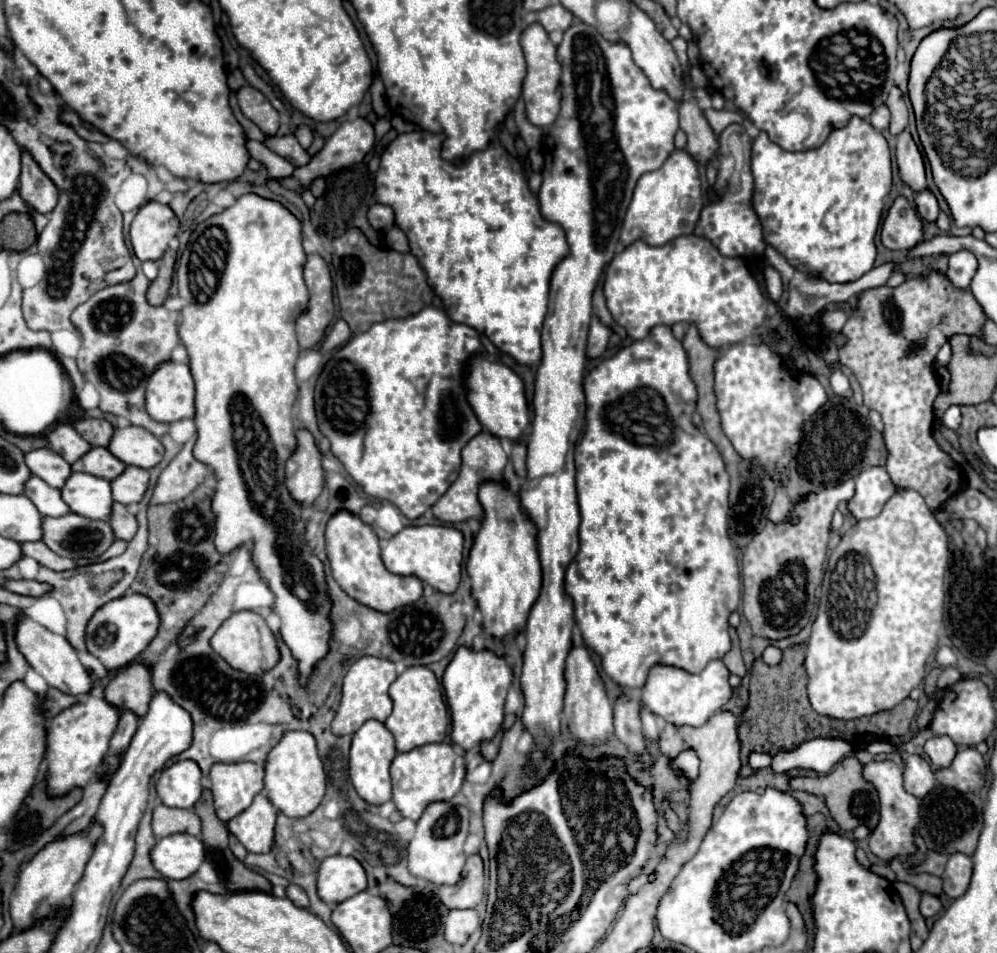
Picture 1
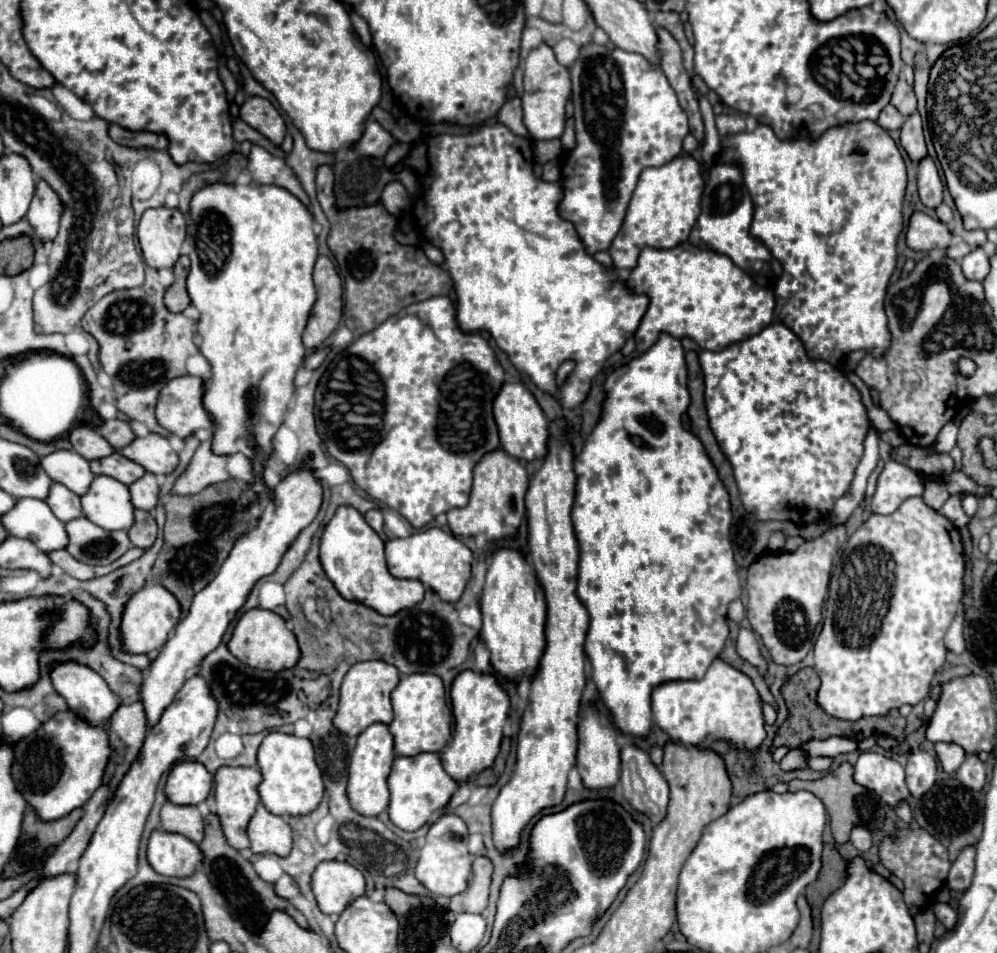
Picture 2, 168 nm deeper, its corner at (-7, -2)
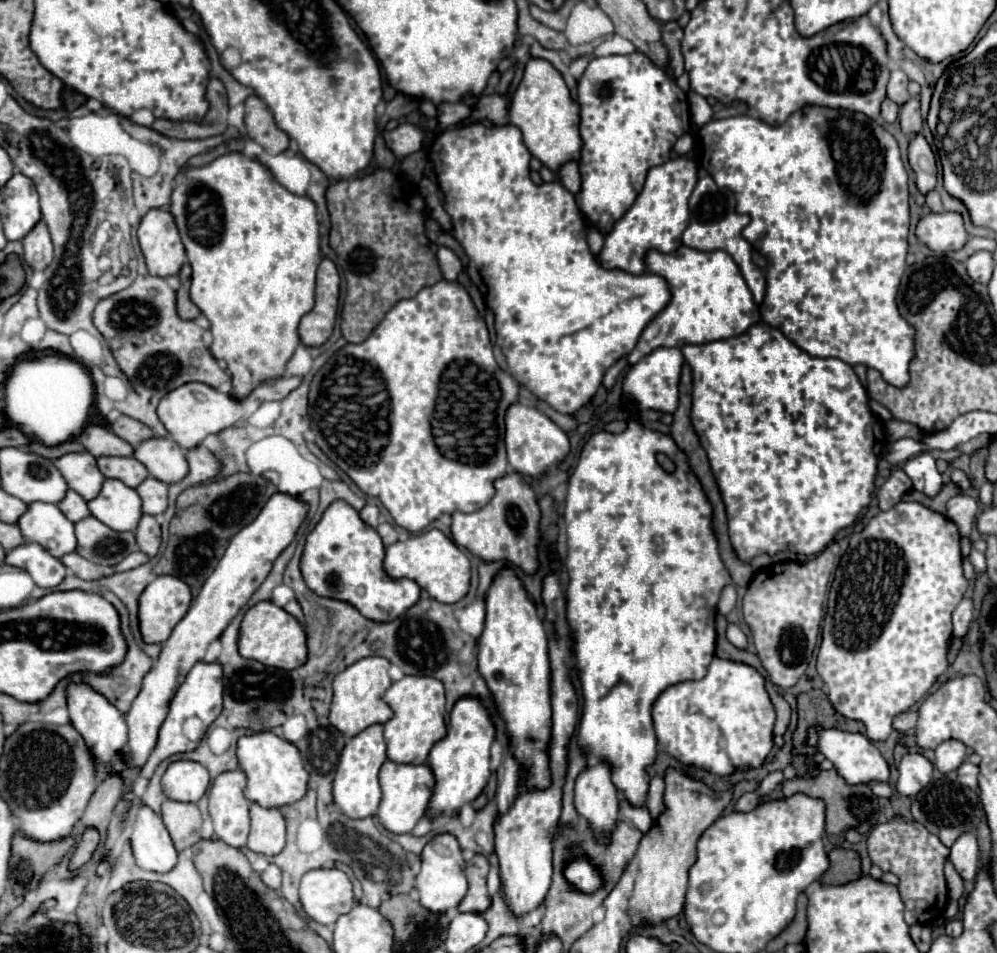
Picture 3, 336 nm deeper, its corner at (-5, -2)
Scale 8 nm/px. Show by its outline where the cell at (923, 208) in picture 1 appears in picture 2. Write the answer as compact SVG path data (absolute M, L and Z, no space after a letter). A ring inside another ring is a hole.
M930 156L918 162L918 192L920 200L928 208L936 208L942 202L942 182L938 176L938 168Z

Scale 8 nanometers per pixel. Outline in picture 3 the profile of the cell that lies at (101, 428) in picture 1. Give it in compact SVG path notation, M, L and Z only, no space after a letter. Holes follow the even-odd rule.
M120 416L116 422L110 424L110 430L132 446L138 446L140 442L152 438L152 430L130 416Z

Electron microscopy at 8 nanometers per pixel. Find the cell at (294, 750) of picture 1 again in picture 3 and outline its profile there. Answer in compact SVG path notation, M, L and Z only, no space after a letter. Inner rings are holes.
M258 732L238 740L238 760L240 770L248 776L248 786L244 790L246 798L258 802L264 808L280 808L302 800L308 792L310 774L304 768L300 750L274 732Z

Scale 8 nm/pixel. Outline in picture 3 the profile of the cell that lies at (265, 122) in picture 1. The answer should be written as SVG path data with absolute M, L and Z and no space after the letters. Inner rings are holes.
M250 96L244 106L246 106L244 122L248 136L254 142L258 142L268 154L284 152L288 148L288 134L276 126L274 116L264 104L264 100L260 100L258 96Z

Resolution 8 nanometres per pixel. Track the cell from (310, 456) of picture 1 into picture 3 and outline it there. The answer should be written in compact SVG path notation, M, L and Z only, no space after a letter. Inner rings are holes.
M276 492L264 504L260 514L244 526L228 544L220 564L210 574L210 578L200 588L186 616L176 624L170 638L162 644L162 652L154 662L152 670L144 676L142 690L132 702L132 708L126 714L128 720L128 754L134 760L136 770L146 762L152 748L158 740L158 730L168 714L168 706L178 686L184 682L190 668L200 662L206 654L206 648L222 636L232 618L248 604L258 586L266 580L272 570L274 560L282 554L282 550L294 540L300 524L308 514L308 504L298 496L290 496L284 492Z

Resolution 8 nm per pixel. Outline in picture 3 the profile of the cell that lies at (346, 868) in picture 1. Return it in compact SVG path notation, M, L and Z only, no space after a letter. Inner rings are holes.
M318 868L304 874L300 900L306 914L320 924L334 924L356 904L350 878L338 868Z

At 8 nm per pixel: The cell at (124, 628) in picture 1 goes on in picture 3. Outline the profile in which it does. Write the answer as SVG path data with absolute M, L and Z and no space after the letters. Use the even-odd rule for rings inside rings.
M158 576L154 582L146 586L138 600L138 620L140 620L140 634L146 644L162 644L172 634L174 626L182 620L186 610L190 608L190 588L174 576Z

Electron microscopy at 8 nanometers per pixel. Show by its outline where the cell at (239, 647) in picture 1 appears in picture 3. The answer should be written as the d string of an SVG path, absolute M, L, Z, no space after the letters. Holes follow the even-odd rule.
M258 602L246 610L244 620L240 624L240 640L238 640L240 656L248 660L262 662L264 666L274 668L298 668L306 662L306 634L296 618L292 618L282 608L272 602Z

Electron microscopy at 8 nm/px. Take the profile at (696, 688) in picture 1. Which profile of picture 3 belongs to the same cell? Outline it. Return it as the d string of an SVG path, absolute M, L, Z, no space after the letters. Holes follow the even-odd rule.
M714 658L708 674L698 682L680 682L666 688L652 708L652 719L658 744L664 748L666 754L672 754L682 764L702 766L718 776L732 774L736 770L758 768L770 754L772 742L772 728L774 728L774 708L764 688L764 678L746 664Z

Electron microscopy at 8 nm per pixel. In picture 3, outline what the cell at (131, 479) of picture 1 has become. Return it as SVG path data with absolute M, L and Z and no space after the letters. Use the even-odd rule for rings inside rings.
M148 476L138 488L138 496L142 498L142 512L144 514L162 514L168 506L168 484Z

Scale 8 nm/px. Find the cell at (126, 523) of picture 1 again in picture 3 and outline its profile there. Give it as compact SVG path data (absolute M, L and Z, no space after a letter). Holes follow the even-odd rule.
M142 514L140 524L136 528L136 544L140 546L140 550L148 556L156 556L158 548L160 548L160 524L156 522L154 516L150 514Z

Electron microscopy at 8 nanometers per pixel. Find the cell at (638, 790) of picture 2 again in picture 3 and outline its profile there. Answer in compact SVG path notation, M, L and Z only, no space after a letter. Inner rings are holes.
M622 798L620 800L620 814L626 816L640 832L650 830L650 826L652 826L652 814L650 814L646 804L644 806L634 806L626 798Z

